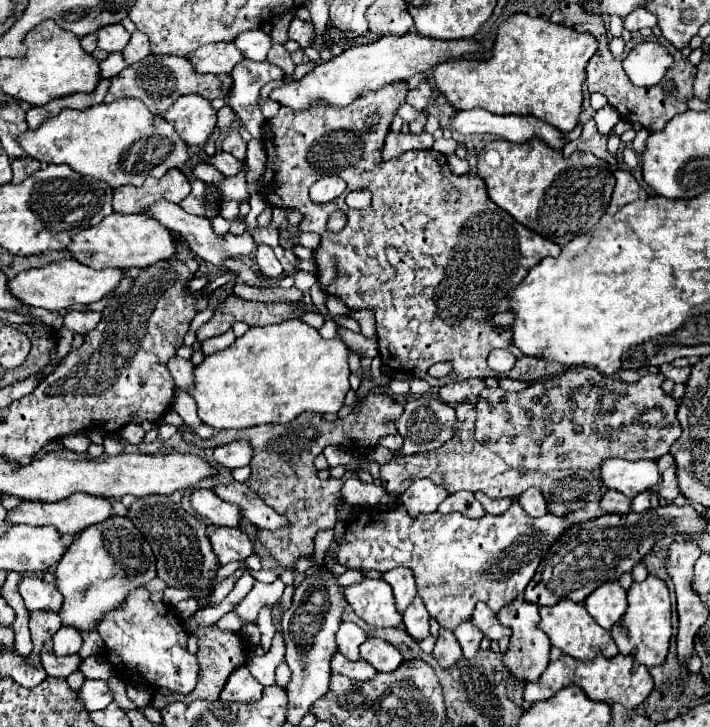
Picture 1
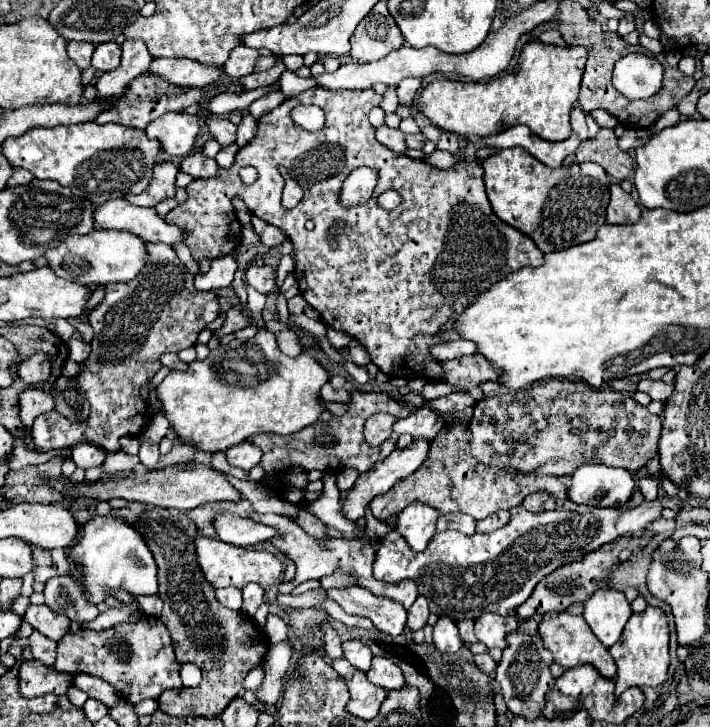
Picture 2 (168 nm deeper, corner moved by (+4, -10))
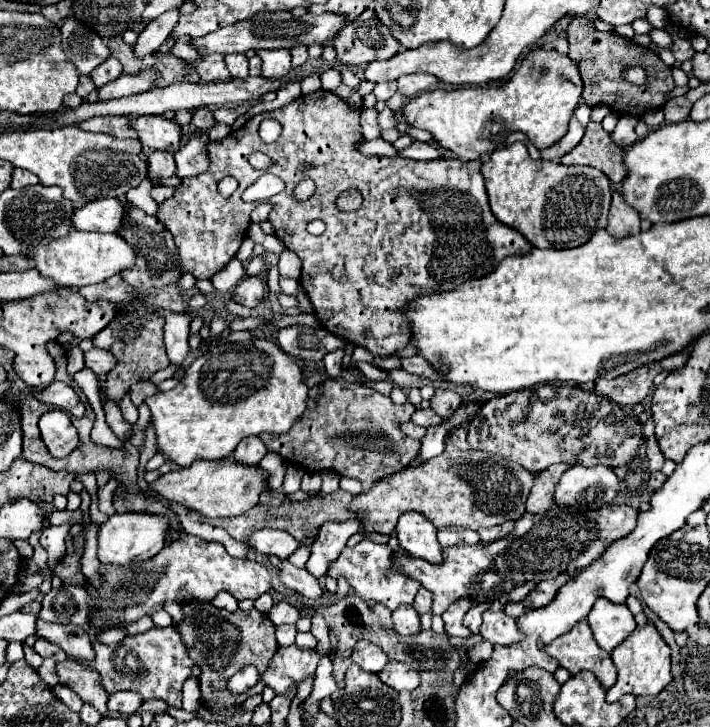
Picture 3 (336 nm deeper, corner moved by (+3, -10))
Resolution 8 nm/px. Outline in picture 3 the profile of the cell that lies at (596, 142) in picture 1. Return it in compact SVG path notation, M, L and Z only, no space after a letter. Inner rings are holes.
M589 122L583 140L561 158L561 164L581 164L599 168L615 184L623 182L627 176L623 164L623 150L611 140L611 134L595 122Z

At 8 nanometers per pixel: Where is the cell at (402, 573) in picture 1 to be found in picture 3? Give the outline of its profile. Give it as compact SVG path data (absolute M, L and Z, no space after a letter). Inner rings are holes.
M361 540L359 544L345 546L343 552L339 554L339 578L345 578L347 584L351 586L353 594L357 594L363 600L379 602L387 606L389 610L395 610L399 604L413 604L413 598L417 590L421 588L419 582L401 576L401 574L391 574L391 554L393 550L387 544L375 544L369 540Z

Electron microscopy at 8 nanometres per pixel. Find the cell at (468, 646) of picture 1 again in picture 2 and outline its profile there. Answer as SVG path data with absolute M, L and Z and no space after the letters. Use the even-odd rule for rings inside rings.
M458 620L458 628L460 628L460 638L464 642L476 642L478 640L474 636L474 620Z

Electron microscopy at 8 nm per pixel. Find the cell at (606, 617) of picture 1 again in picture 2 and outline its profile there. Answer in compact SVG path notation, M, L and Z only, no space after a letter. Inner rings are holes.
M600 590L584 602L584 620L606 648L618 642L630 616L632 608L618 590Z

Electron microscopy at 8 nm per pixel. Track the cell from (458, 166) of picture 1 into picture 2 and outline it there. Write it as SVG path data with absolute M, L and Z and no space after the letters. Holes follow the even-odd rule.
M434 150L430 156L426 156L424 158L428 164L432 164L432 166L436 166L436 168L450 168L450 166L454 166L456 164L456 158L450 154L450 152L446 152L446 150Z

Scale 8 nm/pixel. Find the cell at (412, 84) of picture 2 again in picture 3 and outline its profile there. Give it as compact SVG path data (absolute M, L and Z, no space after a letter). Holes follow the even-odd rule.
M405 74L397 82L399 82L399 92L405 94L407 98L413 98L413 96L425 92L427 88L431 88L431 84L437 82L437 78L429 76L429 74Z

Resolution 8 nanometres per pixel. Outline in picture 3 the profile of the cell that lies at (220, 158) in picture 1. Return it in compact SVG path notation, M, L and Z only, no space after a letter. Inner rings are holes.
M207 134L193 136L183 148L175 152L175 162L177 162L177 176L187 178L187 176L199 176L203 170L209 168L209 152L207 152Z

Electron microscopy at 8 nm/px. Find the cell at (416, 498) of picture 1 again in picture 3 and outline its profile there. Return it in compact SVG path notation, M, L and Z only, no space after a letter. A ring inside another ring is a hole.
M405 512L395 528L399 544L415 558L427 562L441 562L441 546L437 542L437 528L419 512Z

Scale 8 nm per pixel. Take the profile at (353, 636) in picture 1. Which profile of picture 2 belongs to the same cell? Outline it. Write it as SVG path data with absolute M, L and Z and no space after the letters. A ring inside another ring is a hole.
M348 640L348 642L344 642L342 644L344 646L344 658L354 666L354 668L358 668L358 670L370 670L370 662L372 662L372 650L366 646L366 644L362 644L362 642L358 642L358 640Z

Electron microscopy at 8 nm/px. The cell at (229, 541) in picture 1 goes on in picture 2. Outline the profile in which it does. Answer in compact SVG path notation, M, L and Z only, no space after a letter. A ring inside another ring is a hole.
M198 536L196 554L198 554L198 564L202 568L202 574L214 588L234 586L234 588L242 590L250 582L256 582L258 586L268 588L282 574L282 562L274 554L264 552L264 550L248 550L248 548L240 548L240 546L230 546L218 538Z

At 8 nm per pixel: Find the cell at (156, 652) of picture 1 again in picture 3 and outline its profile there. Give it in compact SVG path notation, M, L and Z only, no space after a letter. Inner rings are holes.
M153 626L143 634L125 636L119 646L101 646L99 642L95 642L93 650L95 650L93 660L77 660L77 662L81 662L85 668L95 670L101 676L103 688L107 692L131 690L145 700L159 698L175 708L181 708L181 686L191 676L193 662L187 656L179 632L173 626L167 628Z

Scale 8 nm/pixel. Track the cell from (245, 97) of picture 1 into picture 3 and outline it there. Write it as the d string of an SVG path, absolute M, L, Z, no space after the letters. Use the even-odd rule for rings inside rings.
M259 50L257 52L263 60L263 78L279 80L289 76L291 72L291 54L289 50Z

